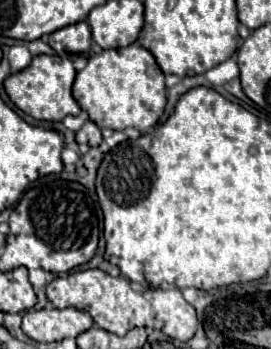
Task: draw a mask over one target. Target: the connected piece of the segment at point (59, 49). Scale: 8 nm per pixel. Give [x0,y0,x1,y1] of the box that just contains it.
[48,21,92,57]

